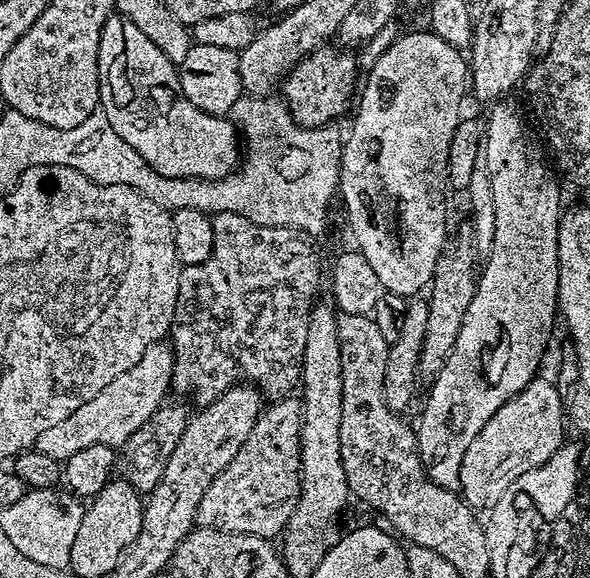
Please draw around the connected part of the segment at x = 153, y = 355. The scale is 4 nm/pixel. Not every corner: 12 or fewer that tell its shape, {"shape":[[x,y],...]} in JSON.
{"shape":[[172,348],[134,369],[46,429],[35,450],[66,461],[124,442],[165,402]]}

